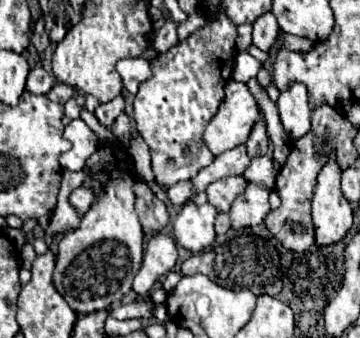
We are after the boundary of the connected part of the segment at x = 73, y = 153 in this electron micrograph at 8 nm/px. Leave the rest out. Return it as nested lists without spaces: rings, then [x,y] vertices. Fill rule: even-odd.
[[[76,118],[72,120],[66,130],[64,138],[72,142],[72,148],[64,154],[60,154],[60,164],[66,170],[82,170],[84,162],[98,150],[98,138],[96,134],[86,126],[84,120]]]

